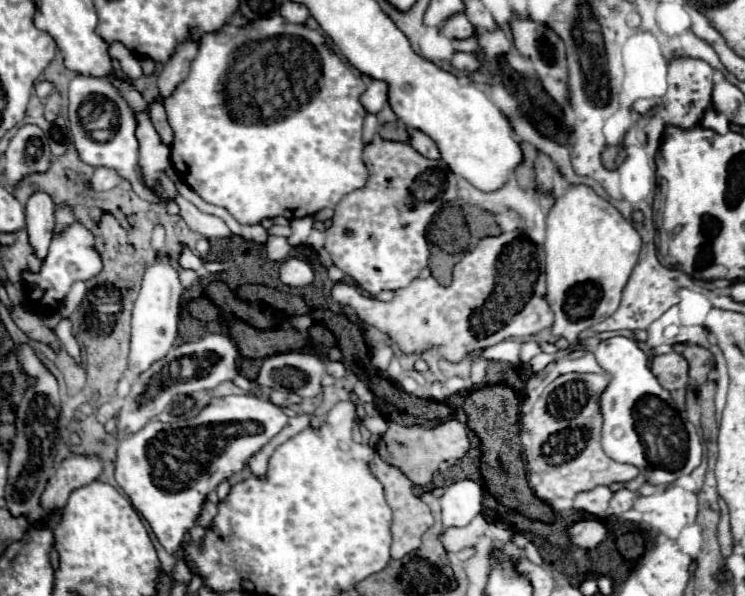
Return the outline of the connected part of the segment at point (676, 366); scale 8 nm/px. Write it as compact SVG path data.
M677 352L655 356L651 362L651 372L659 380L659 384L671 392L679 408L685 406L685 390L687 390L687 380L689 380L687 368L689 368L687 360Z

